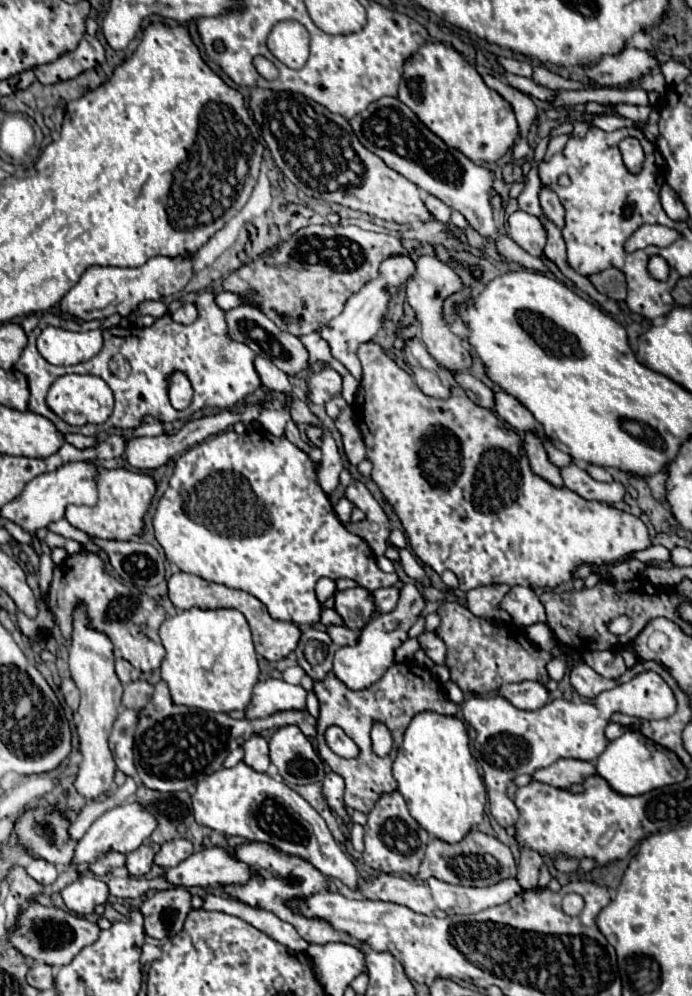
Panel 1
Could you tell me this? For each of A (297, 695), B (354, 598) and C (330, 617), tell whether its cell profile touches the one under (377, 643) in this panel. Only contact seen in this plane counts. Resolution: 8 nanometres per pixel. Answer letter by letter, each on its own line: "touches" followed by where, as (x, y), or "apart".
A: apart
B: touches (366, 623)
C: apart

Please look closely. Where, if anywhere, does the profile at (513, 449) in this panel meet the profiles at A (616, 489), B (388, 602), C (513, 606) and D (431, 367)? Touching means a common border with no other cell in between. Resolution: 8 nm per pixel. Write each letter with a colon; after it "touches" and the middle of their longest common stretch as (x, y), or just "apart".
A: touches (587, 499)
B: apart
C: touches (523, 585)
D: touches (431, 395)

